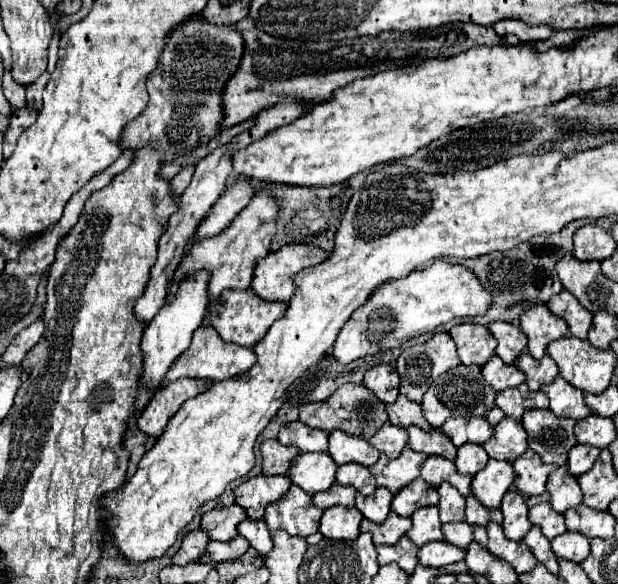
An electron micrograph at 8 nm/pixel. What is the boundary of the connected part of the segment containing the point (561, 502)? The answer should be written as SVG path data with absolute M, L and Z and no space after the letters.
M568 466L556 468L546 484L550 492L550 504L556 512L566 512L582 502L578 478L574 474L568 474Z

